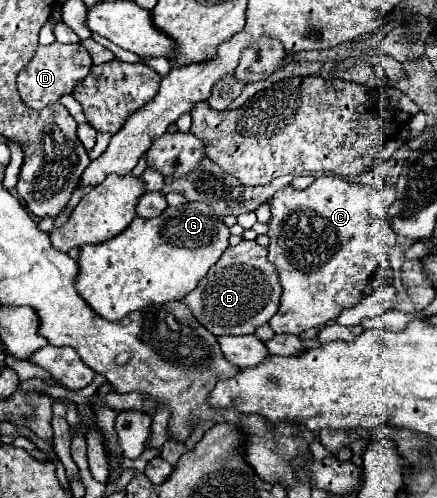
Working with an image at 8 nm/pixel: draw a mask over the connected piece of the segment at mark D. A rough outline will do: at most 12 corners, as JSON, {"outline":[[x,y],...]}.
{"outline":[[80,44],[40,46],[18,78],[34,110],[72,92],[92,66]]}

